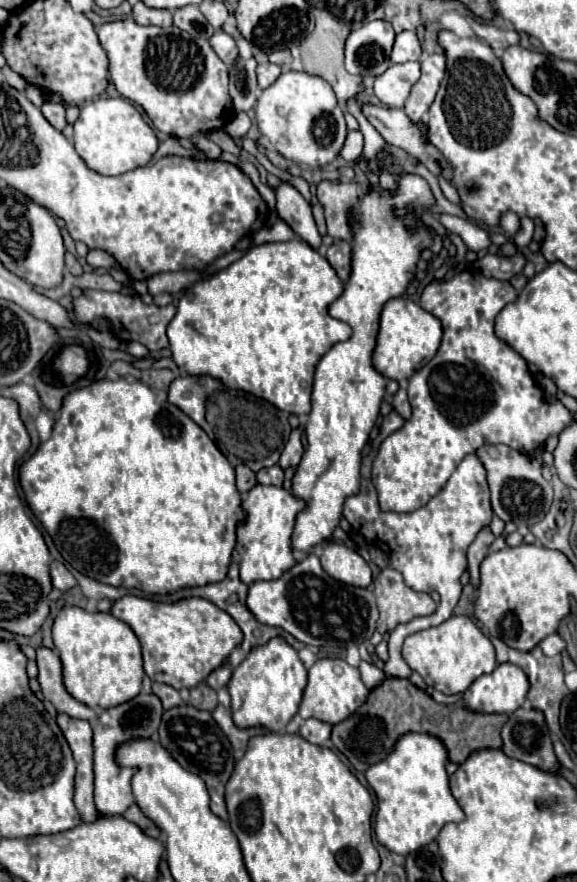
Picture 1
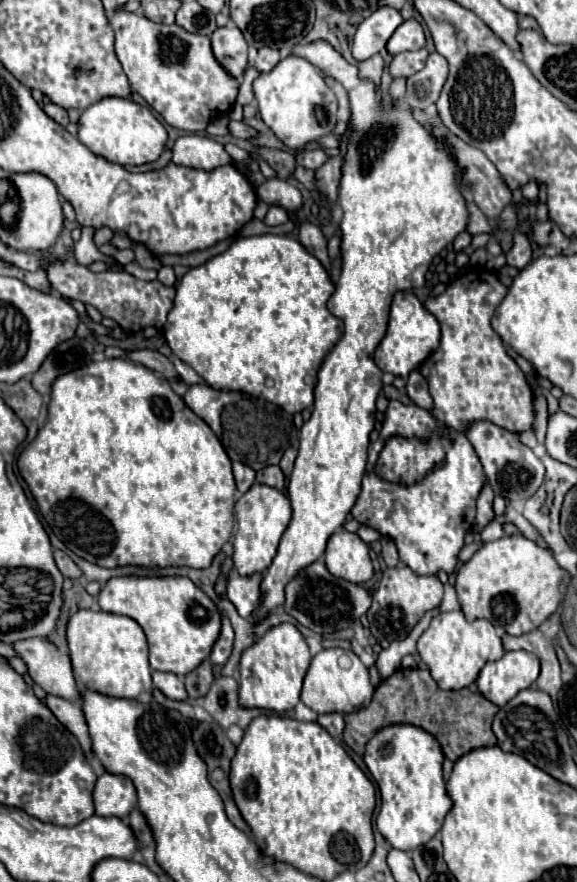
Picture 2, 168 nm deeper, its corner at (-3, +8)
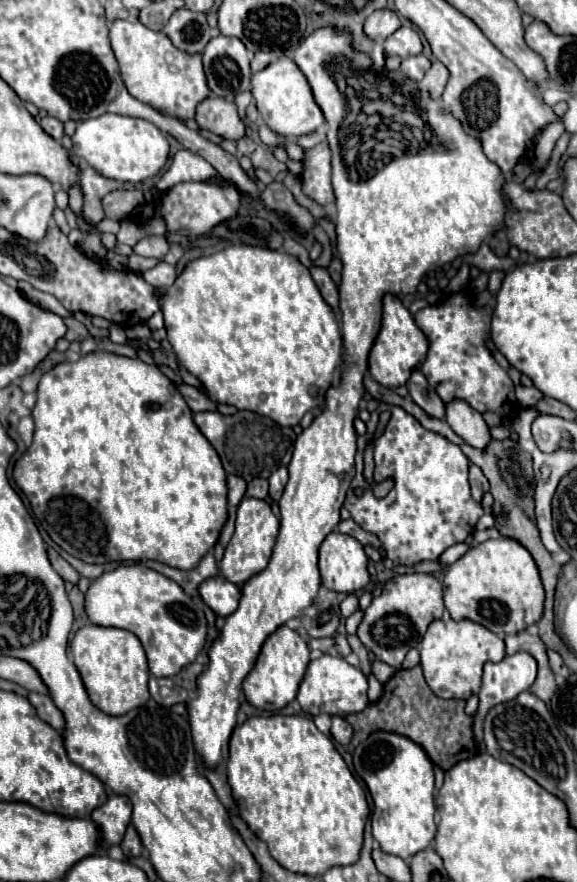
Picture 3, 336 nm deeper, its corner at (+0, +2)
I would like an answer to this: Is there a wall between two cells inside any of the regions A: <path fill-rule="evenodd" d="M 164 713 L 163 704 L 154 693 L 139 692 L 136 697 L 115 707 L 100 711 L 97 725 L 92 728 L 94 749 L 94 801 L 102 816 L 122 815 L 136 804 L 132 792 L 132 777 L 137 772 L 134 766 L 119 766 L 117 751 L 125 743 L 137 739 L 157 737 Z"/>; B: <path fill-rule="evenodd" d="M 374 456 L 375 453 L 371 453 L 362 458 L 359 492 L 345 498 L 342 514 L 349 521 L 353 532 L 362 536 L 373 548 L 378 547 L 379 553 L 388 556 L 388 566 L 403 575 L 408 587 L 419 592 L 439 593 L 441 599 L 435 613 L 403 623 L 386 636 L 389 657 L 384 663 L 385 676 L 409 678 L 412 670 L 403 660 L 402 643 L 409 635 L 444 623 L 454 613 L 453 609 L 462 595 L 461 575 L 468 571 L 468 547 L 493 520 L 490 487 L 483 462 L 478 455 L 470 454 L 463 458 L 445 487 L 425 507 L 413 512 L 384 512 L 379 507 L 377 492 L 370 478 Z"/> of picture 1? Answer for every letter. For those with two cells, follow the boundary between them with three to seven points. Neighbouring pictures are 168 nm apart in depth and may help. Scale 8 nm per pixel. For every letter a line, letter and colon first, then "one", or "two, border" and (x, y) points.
A: one
B: one

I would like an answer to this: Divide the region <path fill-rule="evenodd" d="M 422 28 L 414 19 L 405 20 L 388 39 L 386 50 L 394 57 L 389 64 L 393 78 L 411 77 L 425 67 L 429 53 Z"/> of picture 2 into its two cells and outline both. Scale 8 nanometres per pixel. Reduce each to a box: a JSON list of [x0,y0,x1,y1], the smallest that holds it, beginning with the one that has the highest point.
[[386,19,426,56],[389,48,429,78]]

